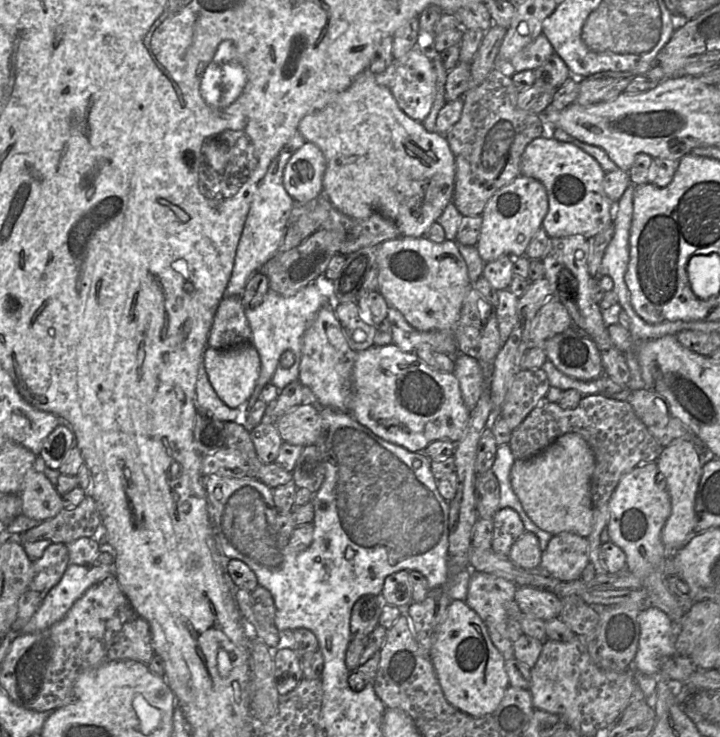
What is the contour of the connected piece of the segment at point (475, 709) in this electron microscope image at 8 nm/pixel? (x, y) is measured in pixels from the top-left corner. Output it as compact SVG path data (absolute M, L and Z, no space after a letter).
M451 600L437 629L430 650L430 660L444 696L452 706L477 718L494 714L509 686L509 678L505 670L506 661L492 643L481 618L465 601Z

